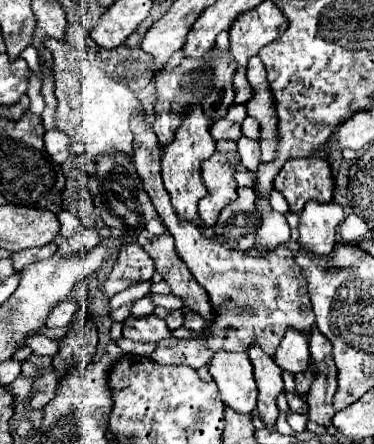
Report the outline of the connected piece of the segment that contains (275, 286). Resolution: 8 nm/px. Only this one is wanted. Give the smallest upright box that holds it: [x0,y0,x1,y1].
[132,93,314,367]

